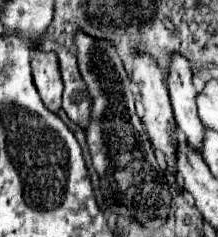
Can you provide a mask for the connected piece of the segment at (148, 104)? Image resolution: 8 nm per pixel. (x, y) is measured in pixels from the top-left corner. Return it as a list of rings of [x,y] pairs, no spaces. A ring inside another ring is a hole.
[[[140,54],[140,56],[134,60],[132,80],[138,84],[140,96],[142,96],[142,104],[144,104],[144,108],[146,108],[144,124],[146,124],[146,128],[148,128],[148,132],[150,132],[152,148],[156,148],[156,150],[160,150],[160,152],[164,154],[164,158],[166,158],[166,172],[176,174],[176,152],[178,152],[180,132],[178,132],[176,122],[174,122],[174,114],[172,114],[172,106],[170,106],[170,98],[168,98],[168,88],[166,88],[164,76],[162,76],[160,68],[156,66],[156,62],[154,62],[150,56]]]

